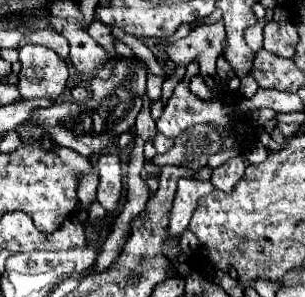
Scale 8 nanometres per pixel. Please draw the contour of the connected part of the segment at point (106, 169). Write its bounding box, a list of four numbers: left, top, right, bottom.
[97,154,123,212]

